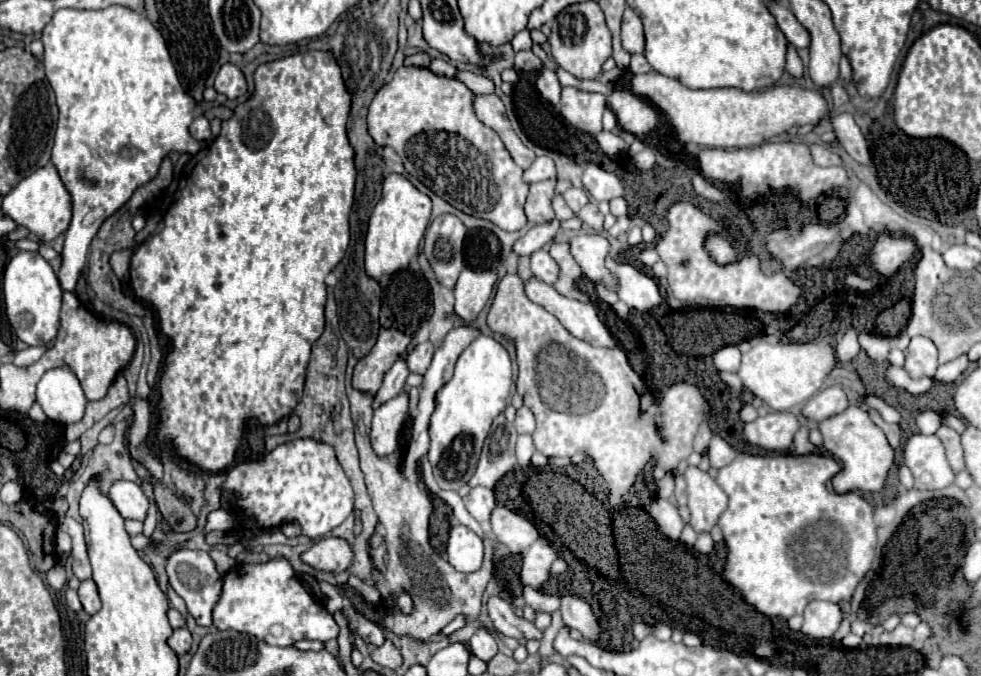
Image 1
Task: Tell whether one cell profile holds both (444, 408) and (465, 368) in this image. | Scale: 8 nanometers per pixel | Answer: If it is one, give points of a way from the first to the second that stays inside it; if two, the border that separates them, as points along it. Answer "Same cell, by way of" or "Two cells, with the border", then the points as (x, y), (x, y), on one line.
Same cell, by way of (453, 388)

